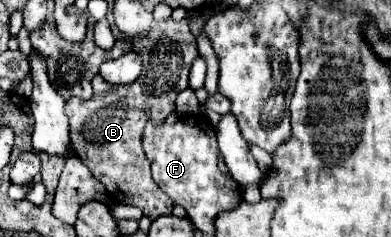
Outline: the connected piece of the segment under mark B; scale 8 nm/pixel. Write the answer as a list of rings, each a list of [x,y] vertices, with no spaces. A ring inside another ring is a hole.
[[[166,19],[162,23],[154,23],[148,37],[132,41],[132,51],[136,51],[144,61],[142,73],[134,83],[112,85],[96,75],[92,79],[92,99],[68,99],[66,115],[70,117],[70,139],[78,159],[94,173],[114,201],[136,205],[154,221],[160,215],[170,215],[174,203],[168,201],[168,195],[152,181],[150,161],[142,149],[142,131],[146,123],[144,109],[150,111],[156,125],[166,121],[166,117],[174,111],[178,93],[188,89],[190,65],[198,55],[198,49],[186,19]]]

